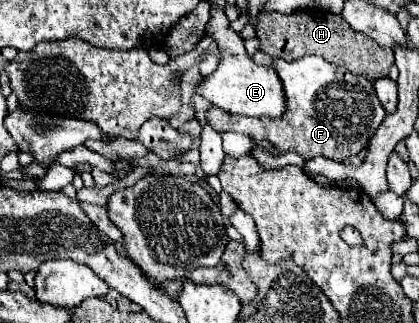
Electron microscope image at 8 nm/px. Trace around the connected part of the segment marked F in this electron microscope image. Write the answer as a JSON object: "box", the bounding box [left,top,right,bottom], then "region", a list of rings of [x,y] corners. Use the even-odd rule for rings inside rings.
{"box":[206,55,386,161],"region":[[[306,55],[296,61],[276,59],[274,69],[282,79],[284,93],[286,93],[286,113],[282,119],[250,119],[240,115],[230,115],[220,109],[208,109],[206,119],[212,127],[222,131],[236,131],[248,137],[266,139],[276,145],[278,153],[294,151],[304,159],[312,157],[328,157],[334,161],[344,161],[348,157],[358,155],[380,127],[382,119],[386,117],[384,107],[380,105],[374,83],[366,77],[352,75],[346,67],[328,63],[322,57]]]}

